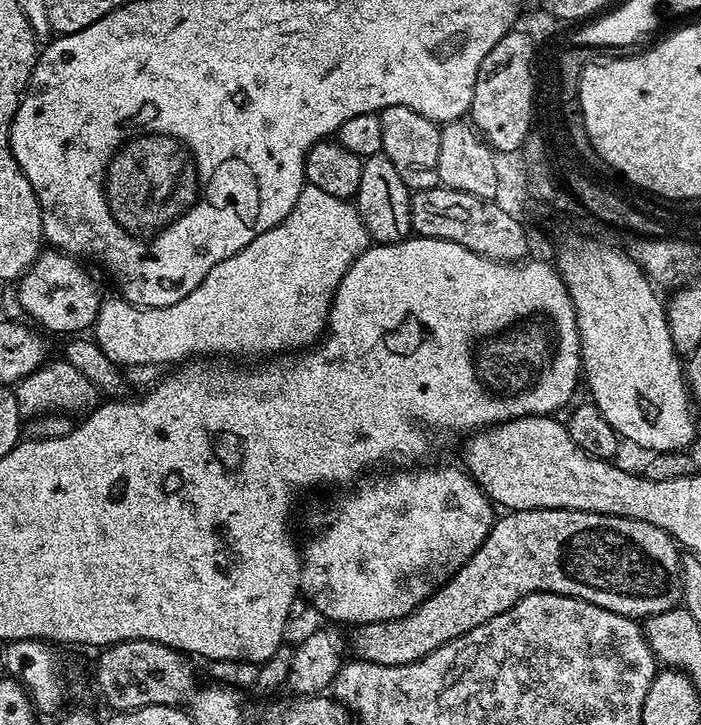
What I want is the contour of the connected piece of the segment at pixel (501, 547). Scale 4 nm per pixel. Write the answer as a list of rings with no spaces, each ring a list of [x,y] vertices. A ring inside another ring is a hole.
[[[539,508],[517,512],[508,510],[503,515],[501,520],[499,517],[493,523],[490,534],[486,534],[476,553],[462,567],[455,569],[449,575],[452,577],[441,588],[439,585],[428,597],[419,601],[410,614],[393,620],[359,625],[353,631],[356,633],[350,636],[351,655],[355,659],[382,666],[413,664],[415,660],[438,650],[446,642],[474,630],[474,626],[482,626],[482,622],[498,618],[498,614],[510,610],[510,606],[535,592],[573,596],[594,606],[602,606],[614,614],[633,618],[662,614],[681,603],[681,553],[678,545],[661,528],[650,526],[650,522],[565,508]]]

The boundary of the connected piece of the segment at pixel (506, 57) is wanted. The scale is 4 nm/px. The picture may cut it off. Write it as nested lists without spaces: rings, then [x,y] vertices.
[[[519,30],[508,32],[494,46],[494,50],[490,50],[490,54],[486,54],[486,58],[482,58],[482,66],[478,66],[478,78],[474,82],[474,98],[470,109],[470,120],[474,125],[475,131],[497,153],[519,152],[521,137],[524,136],[524,130],[528,126],[529,111],[529,77],[528,77],[528,60],[531,48],[530,43],[533,37]]]

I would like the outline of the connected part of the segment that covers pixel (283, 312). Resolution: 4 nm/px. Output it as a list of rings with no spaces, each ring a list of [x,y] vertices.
[[[305,183],[304,188],[298,194],[298,202],[294,206],[294,210],[290,210],[290,214],[286,214],[286,218],[282,218],[282,222],[278,222],[278,226],[258,234],[258,238],[254,238],[254,242],[250,242],[250,246],[242,246],[242,250],[238,250],[238,254],[218,262],[218,266],[214,266],[214,270],[210,270],[210,274],[206,274],[204,281],[194,290],[190,290],[190,294],[186,294],[186,298],[182,298],[182,302],[174,302],[174,306],[169,308],[140,308],[123,298],[105,299],[100,305],[94,325],[96,345],[106,354],[106,358],[110,358],[115,364],[121,366],[127,366],[127,364],[172,364],[168,366],[176,366],[181,362],[191,361],[193,358],[240,358],[236,356],[272,358],[277,354],[292,354],[297,350],[311,349],[323,337],[328,327],[328,311],[346,270],[356,261],[356,257],[361,256],[369,246],[368,231],[362,222],[360,211],[357,210],[352,200],[334,198],[334,194],[326,194],[322,190],[318,190],[318,186]]]

